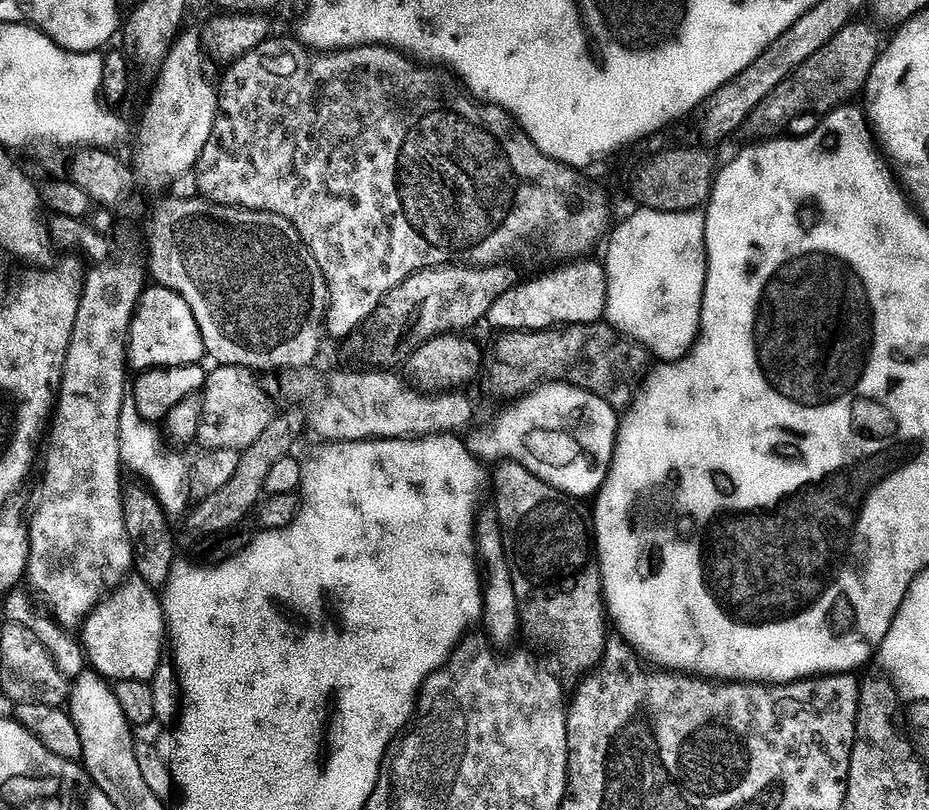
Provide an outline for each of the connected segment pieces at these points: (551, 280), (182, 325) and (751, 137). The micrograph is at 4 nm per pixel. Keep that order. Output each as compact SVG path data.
M586 262L566 263L557 267L555 270L549 271L547 276L536 276L529 279L521 288L513 290L511 293L502 294L498 303L498 313L504 320L508 320L512 316L512 312L517 312L517 325L523 326L528 330L551 329L553 326L575 326L585 325L589 319L588 312L592 316L601 315L602 312L602 292L608 286L608 273L603 263L588 266Z
M152 286L140 298L140 305L136 307L136 316L132 320L132 328L128 331L128 362L137 373L153 370L167 370L170 368L188 368L200 359L205 359L204 340L191 313L190 306L180 295L170 289Z
M852 22L822 46L796 72L785 78L776 89L754 109L738 131L744 142L767 142L784 137L808 136L821 127L820 119L832 111L843 109L865 91L871 70L880 59L882 43L875 32L864 24Z

